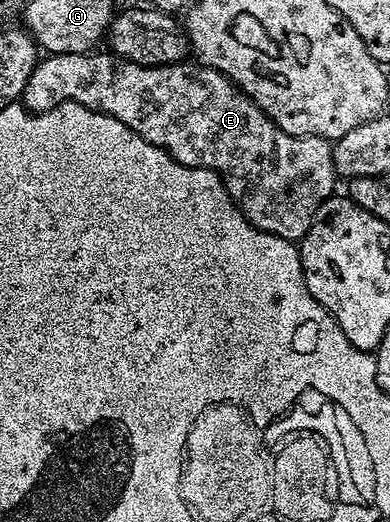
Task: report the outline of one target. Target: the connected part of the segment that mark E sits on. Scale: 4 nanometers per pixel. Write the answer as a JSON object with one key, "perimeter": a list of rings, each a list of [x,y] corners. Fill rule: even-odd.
{"perimeter":[[[112,52],[97,53],[42,57],[20,96],[25,109],[31,114],[42,114],[64,102],[77,102],[96,114],[111,116],[127,124],[133,134],[165,150],[179,164],[193,166],[196,170],[213,170],[225,185],[227,197],[241,210],[242,219],[252,229],[261,230],[267,236],[285,238],[291,244],[304,238],[317,209],[326,198],[334,197],[333,185],[339,182],[337,169],[333,166],[333,147],[326,139],[300,138],[283,132],[283,128],[275,125],[273,119],[268,118],[234,82],[208,66],[144,66],[118,58]]]}

